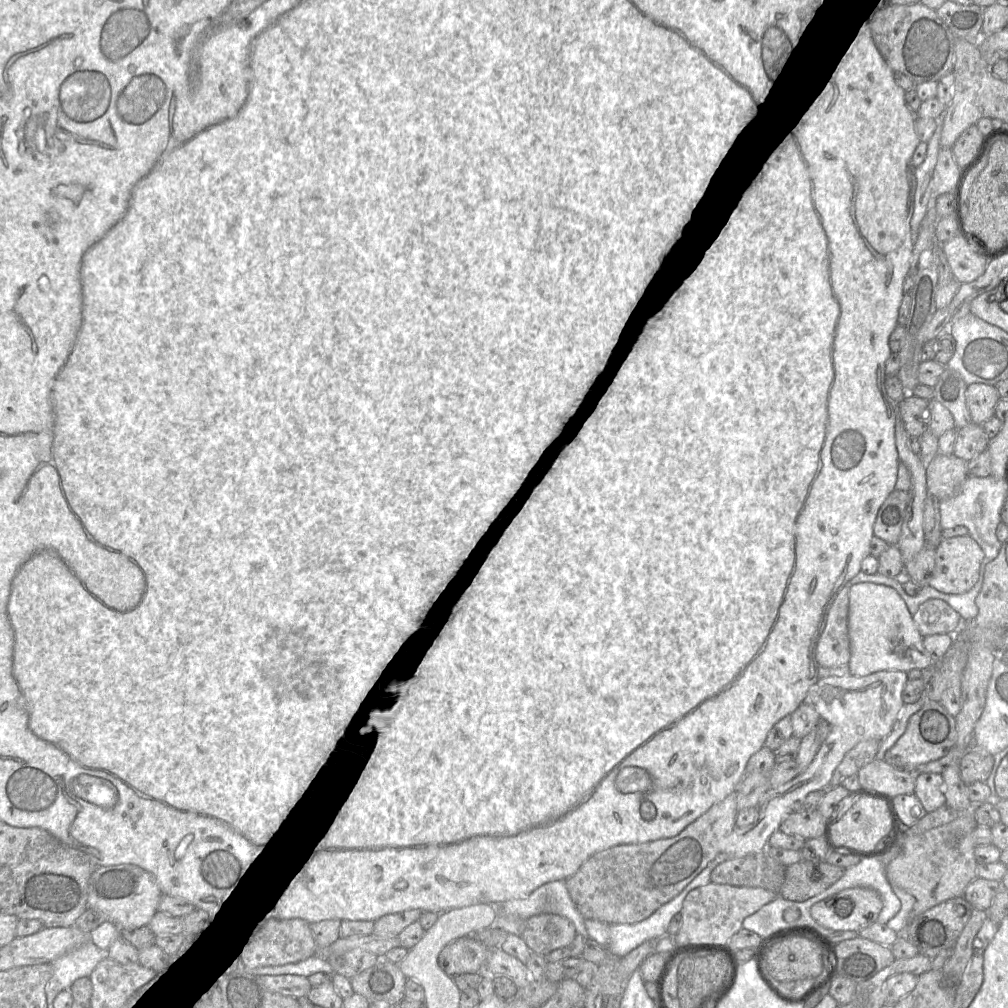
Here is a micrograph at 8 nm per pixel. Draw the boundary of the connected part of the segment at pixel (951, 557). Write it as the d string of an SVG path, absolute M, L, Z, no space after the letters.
M970 536L942 539L935 548L935 568L929 586L944 594L963 594L971 590L979 579L984 552Z

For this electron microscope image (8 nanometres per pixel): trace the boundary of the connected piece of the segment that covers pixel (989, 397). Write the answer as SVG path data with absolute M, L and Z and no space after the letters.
M972 383L966 389L966 405L973 423L982 425L994 416L1000 399L994 385Z

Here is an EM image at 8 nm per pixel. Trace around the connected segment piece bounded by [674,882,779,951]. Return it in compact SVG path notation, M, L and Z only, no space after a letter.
M711 882L696 888L682 904L682 924L675 936L674 951L703 944L729 946L728 941L742 928L743 920L774 900L777 895L779 894L759 887L737 887Z

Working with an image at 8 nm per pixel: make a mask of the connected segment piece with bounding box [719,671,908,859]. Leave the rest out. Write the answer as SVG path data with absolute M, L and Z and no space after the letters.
M879 671L862 677L845 675L819 678L809 689L803 704L814 708L821 719L829 723L830 732L827 738L805 771L777 788L770 788L761 797L757 806L759 819L752 828L735 827L720 840L719 854L725 854L732 859L765 852L770 836L779 830L782 821L796 806L800 805L809 793L830 787L835 769L849 750L861 741L881 741L891 733L904 705L902 692L907 680L907 673L903 671Z

